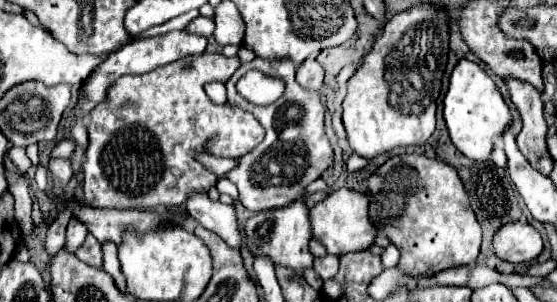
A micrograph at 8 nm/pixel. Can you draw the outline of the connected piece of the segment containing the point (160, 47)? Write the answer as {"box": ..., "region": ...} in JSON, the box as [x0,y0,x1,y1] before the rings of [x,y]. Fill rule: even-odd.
{"box":[79,29,207,117],"region":[[[181,29],[181,31],[171,31],[171,33],[165,33],[165,35],[157,35],[157,37],[145,37],[145,39],[137,39],[125,47],[121,47],[119,51],[111,53],[99,67],[97,71],[91,75],[89,83],[87,83],[87,97],[85,97],[85,103],[81,105],[79,109],[79,117],[87,117],[89,111],[105,99],[105,91],[107,87],[119,79],[121,75],[141,75],[141,73],[149,73],[161,65],[167,65],[171,61],[177,61],[177,59],[183,59],[185,55],[193,55],[193,53],[203,53],[207,47],[207,37],[205,35],[197,35],[197,33],[189,33],[187,29]],[[183,43],[183,47],[191,49],[189,53],[177,53],[177,47]]]}

